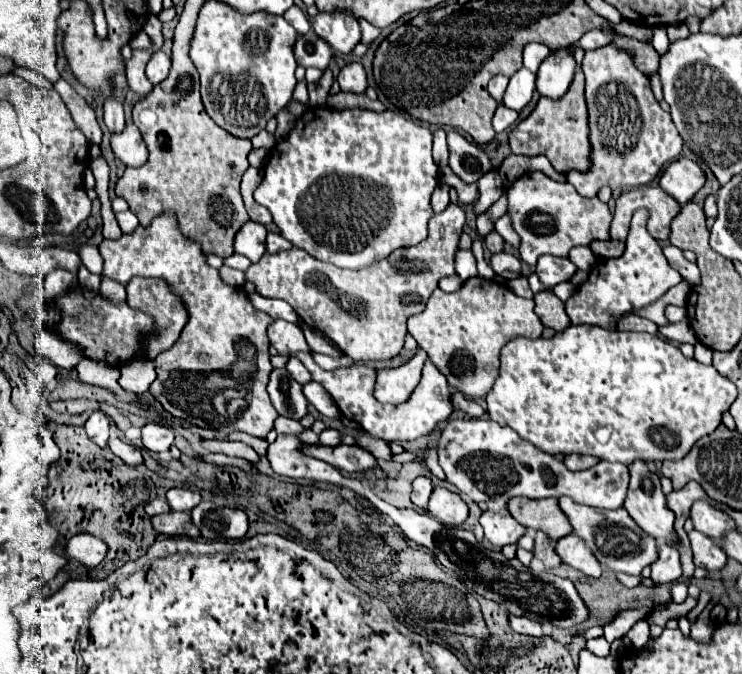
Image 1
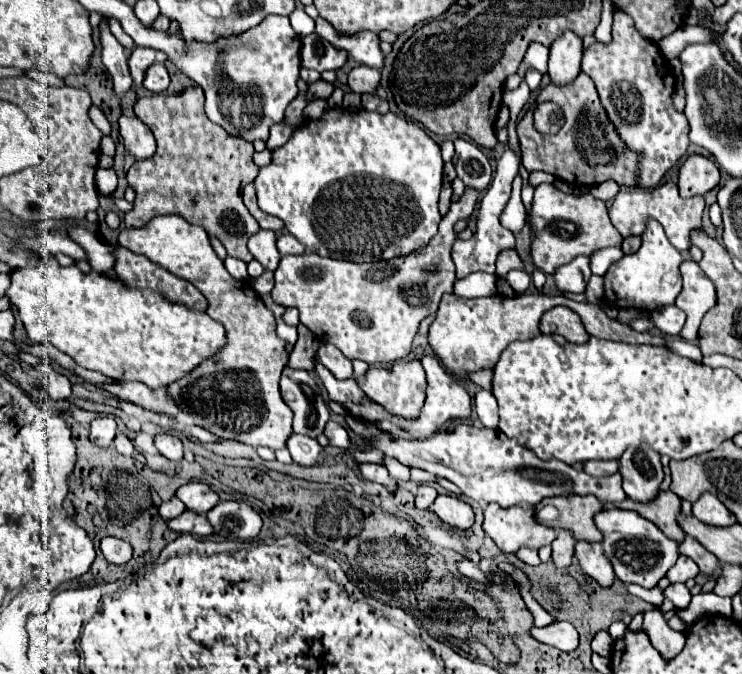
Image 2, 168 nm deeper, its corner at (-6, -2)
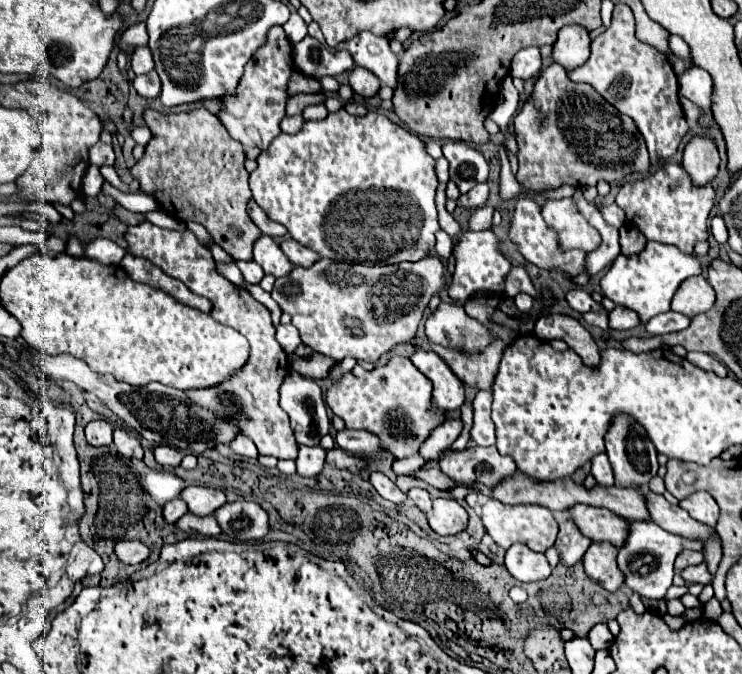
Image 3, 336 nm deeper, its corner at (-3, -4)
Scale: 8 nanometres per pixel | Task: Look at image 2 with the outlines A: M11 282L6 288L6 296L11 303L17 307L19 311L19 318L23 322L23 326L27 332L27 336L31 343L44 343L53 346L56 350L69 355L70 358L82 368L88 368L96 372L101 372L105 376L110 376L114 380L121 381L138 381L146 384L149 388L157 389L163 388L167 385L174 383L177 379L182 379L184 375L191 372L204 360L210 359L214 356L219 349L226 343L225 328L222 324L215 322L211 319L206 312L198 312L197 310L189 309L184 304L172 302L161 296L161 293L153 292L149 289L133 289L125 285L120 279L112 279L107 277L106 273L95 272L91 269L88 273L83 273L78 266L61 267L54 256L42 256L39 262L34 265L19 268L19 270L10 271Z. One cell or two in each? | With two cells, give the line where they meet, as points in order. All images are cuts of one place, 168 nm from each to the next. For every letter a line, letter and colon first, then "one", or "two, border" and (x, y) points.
A: one

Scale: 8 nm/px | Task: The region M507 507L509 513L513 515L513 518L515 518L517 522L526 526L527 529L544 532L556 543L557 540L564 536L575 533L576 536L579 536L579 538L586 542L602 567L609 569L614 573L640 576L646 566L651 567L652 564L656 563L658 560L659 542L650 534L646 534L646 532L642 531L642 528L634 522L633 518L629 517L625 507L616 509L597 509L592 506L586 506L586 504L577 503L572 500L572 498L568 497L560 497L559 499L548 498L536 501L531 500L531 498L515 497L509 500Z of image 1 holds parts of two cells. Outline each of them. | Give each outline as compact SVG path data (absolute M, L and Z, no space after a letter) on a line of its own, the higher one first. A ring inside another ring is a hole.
M515 497L508 502L509 513L513 515L513 518L517 520L527 529L533 529L533 531L541 531L547 534L549 538L552 538L557 543L557 540L572 534L573 526L567 519L566 514L560 508L560 504L557 498L540 499L533 501L531 498Z
M560 497L558 502L573 526L572 533L586 542L603 568L614 573L640 576L646 566L651 567L657 562L659 542L650 534L642 531L642 528L634 522L633 518L629 517L625 507L597 509L577 503L568 497Z

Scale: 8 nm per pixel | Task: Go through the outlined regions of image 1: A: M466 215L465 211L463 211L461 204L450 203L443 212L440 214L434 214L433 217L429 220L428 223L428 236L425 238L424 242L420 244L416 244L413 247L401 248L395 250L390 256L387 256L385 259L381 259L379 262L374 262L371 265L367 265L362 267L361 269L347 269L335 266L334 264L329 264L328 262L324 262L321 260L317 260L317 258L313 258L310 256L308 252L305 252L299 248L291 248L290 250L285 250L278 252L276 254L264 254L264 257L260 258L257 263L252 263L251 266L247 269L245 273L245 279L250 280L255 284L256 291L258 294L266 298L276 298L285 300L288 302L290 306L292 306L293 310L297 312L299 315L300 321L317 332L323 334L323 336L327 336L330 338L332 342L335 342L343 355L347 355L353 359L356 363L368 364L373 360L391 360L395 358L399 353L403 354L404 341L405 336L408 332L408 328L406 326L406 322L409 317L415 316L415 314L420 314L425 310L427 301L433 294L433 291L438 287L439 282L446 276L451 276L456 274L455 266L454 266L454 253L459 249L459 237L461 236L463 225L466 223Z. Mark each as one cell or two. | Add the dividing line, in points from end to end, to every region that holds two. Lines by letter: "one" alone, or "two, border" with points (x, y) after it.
A: one

